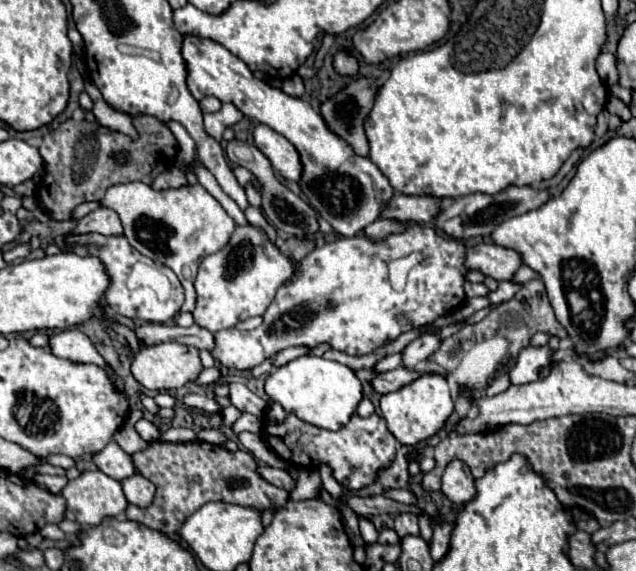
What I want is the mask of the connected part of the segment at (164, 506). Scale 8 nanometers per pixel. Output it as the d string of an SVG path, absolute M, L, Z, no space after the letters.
M151 441L143 451L131 455L135 469L147 477L155 487L155 499L149 507L127 507L125 517L137 523L143 523L151 529L159 529L171 537L177 535L179 527L187 517L191 517L201 505L209 501L237 503L245 507L257 507L265 511L269 507L281 509L289 493L267 483L257 473L257 461L247 451L227 451L221 445L211 445L205 441L189 443L163 443Z

